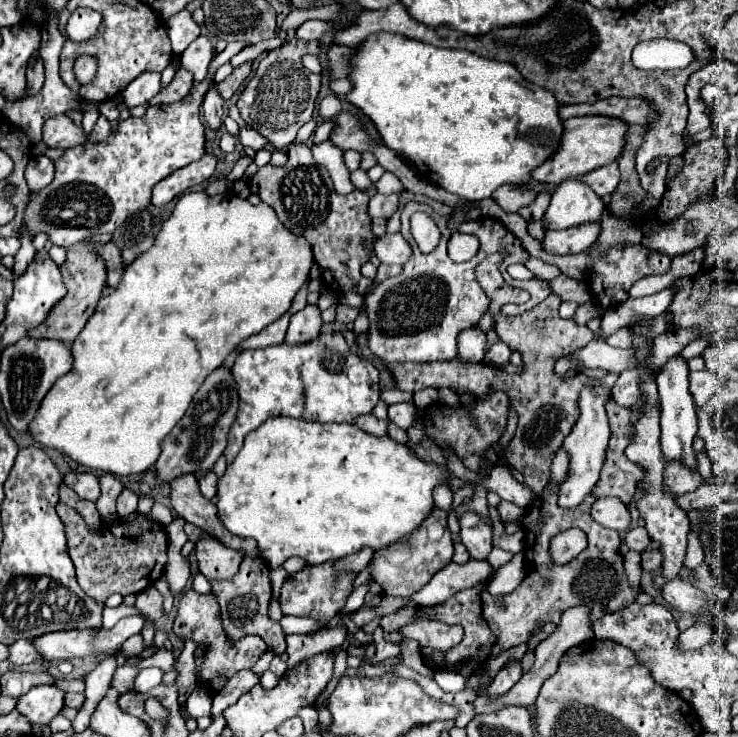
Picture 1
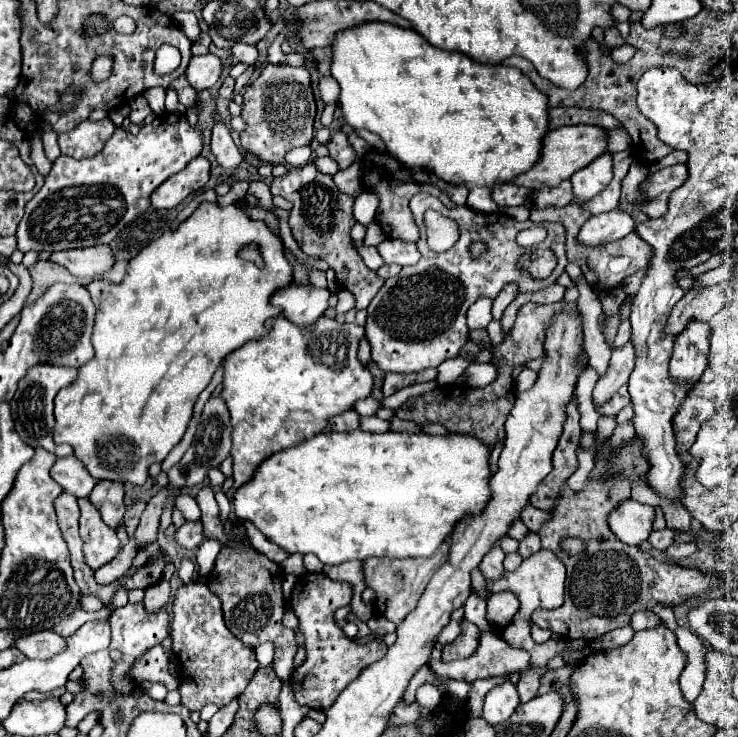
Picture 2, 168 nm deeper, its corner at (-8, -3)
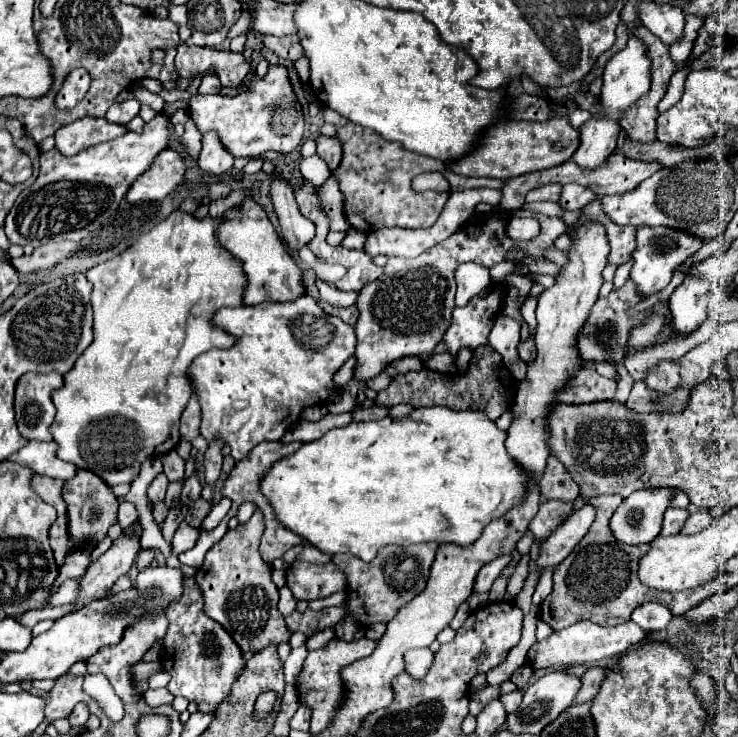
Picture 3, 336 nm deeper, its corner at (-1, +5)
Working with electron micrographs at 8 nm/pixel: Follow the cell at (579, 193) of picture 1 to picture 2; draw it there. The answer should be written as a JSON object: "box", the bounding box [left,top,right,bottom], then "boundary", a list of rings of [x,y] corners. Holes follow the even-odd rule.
{"box":[571,154,611,206],"boundary":[[[611,154],[599,156],[597,160],[593,160],[593,164],[589,164],[587,168],[575,172],[571,176],[571,184],[573,184],[573,196],[575,196],[575,204],[583,206],[587,204],[593,196],[597,196],[599,192],[605,190],[605,186],[611,180]]]}

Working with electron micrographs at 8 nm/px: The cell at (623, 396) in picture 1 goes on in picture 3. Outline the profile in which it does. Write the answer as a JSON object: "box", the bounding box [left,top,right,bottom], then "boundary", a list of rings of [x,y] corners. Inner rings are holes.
{"box":[558,368,616,404],"boundary":[[[584,368],[566,384],[566,388],[560,390],[558,400],[566,404],[588,404],[610,400],[614,392],[616,392],[614,380],[600,376],[594,368]]]}

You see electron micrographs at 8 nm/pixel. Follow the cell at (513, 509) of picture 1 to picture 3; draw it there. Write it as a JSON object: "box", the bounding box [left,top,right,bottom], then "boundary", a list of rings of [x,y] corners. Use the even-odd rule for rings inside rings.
{"box":[530,500,574,544],"boundary":[[[544,500],[540,504],[536,518],[530,522],[530,532],[534,534],[534,540],[542,544],[564,520],[572,516],[572,512],[574,512],[574,502]]]}

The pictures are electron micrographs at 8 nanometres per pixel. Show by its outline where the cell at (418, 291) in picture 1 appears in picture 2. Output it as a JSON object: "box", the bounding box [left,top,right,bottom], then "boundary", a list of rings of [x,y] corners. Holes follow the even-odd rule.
{"box":[365,192,567,372],"boundary":[[[423,192],[413,196],[409,206],[415,216],[415,224],[421,232],[417,240],[421,260],[415,266],[405,266],[399,276],[385,280],[383,288],[367,306],[369,316],[365,324],[365,334],[371,342],[371,358],[379,364],[383,372],[419,372],[425,368],[437,368],[441,362],[459,356],[461,348],[467,344],[465,314],[473,302],[477,302],[481,296],[495,300],[499,292],[511,282],[517,282],[519,294],[539,292],[543,288],[553,286],[557,276],[567,266],[565,230],[559,222],[541,222],[541,226],[547,230],[547,238],[539,244],[539,248],[551,250],[557,258],[557,266],[551,272],[551,276],[535,282],[533,278],[529,278],[527,272],[515,270],[519,252],[525,252],[519,248],[515,238],[521,230],[535,226],[531,220],[517,222],[507,214],[481,214],[473,212],[469,206],[455,206],[449,210],[441,204],[439,198]],[[425,210],[437,210],[459,224],[461,236],[457,244],[443,254],[431,252],[427,248],[423,226]],[[475,240],[487,244],[487,254],[479,260],[473,260],[469,256],[469,244]]]}

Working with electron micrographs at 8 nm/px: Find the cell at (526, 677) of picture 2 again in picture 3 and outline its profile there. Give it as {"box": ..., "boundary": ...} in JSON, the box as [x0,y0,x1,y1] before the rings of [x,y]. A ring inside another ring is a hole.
{"box":[500,690,522,714],"boundary":[[[516,690],[516,692],[504,694],[504,696],[500,696],[500,698],[502,698],[502,704],[504,704],[504,708],[506,708],[506,714],[510,714],[510,712],[516,712],[516,710],[518,710],[518,706],[520,706],[520,702],[522,702],[522,692]]]}

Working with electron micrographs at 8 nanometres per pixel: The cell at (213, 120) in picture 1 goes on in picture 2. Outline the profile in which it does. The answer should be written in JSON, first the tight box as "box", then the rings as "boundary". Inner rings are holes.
{"box":[211,122,243,168],"boundary":[[[215,122],[213,126],[213,138],[211,138],[211,152],[215,154],[217,162],[223,168],[235,168],[243,156],[239,154],[233,138],[231,138],[231,130],[225,122]]]}

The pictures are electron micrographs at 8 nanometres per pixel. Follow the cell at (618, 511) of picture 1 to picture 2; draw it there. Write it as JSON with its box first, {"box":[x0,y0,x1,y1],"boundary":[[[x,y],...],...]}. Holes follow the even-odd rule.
{"box":[609,500,653,546],"boundary":[[[625,500],[609,514],[609,528],[625,544],[639,546],[651,534],[653,526],[653,506],[639,504],[635,500]]]}

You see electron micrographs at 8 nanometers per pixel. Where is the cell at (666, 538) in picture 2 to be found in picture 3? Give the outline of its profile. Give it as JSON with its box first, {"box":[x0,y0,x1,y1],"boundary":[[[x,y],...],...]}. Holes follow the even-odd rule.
{"box":[662,508,688,536],"boundary":[[[668,508],[664,514],[664,526],[662,526],[662,536],[674,536],[680,534],[686,518],[688,518],[688,510],[686,508]]]}

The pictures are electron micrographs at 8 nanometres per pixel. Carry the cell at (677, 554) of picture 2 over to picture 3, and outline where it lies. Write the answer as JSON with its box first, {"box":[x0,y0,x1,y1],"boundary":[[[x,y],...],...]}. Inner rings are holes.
{"box":[684,510,712,534],"boundary":[[[698,510],[696,514],[692,514],[688,520],[686,520],[686,526],[684,526],[684,534],[694,534],[694,532],[700,532],[704,530],[706,526],[712,524],[712,514],[708,510]]]}

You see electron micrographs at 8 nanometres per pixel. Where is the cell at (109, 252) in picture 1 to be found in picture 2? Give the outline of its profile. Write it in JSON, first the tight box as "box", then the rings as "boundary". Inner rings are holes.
{"box":[51,246,115,280],"boundary":[[[109,246],[61,250],[61,252],[53,252],[51,260],[59,262],[71,274],[85,280],[99,280],[101,274],[109,272],[115,264],[115,256]]]}

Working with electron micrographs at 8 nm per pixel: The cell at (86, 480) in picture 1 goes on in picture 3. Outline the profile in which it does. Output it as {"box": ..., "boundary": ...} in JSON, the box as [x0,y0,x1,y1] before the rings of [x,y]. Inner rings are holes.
{"box":[8,440,76,480],"boundary":[[[32,440],[26,446],[22,446],[18,452],[14,452],[14,456],[10,456],[8,460],[22,464],[36,474],[58,478],[58,480],[68,480],[76,474],[76,466],[56,458],[56,454],[54,454],[56,448],[58,448],[56,442]]]}

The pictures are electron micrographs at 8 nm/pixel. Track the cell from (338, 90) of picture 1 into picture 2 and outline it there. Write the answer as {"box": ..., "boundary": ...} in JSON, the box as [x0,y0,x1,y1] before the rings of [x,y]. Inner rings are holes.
{"box":[319,78,339,104],"boundary":[[[321,78],[319,90],[321,90],[321,98],[325,104],[337,104],[339,102],[339,84],[335,78]]]}

